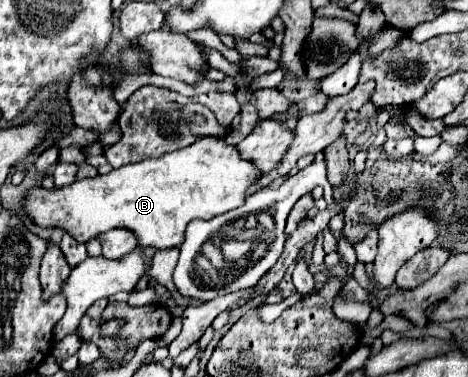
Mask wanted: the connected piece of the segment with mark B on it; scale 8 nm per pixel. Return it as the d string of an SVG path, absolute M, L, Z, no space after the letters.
M200 137L192 145L182 147L172 153L164 153L156 159L140 161L136 165L120 167L110 171L108 175L98 177L86 177L82 181L74 181L68 187L62 189L32 189L26 195L24 207L30 213L30 217L42 225L42 227L64 227L66 233L72 233L78 241L86 243L92 237L98 237L100 233L106 233L108 229L126 227L130 231L136 231L140 245L152 245L156 249L170 249L180 247L184 243L186 225L192 219L212 219L216 215L222 215L230 209L236 209L246 203L248 189L260 179L262 171L250 161L240 155L236 145L228 145L222 137Z

